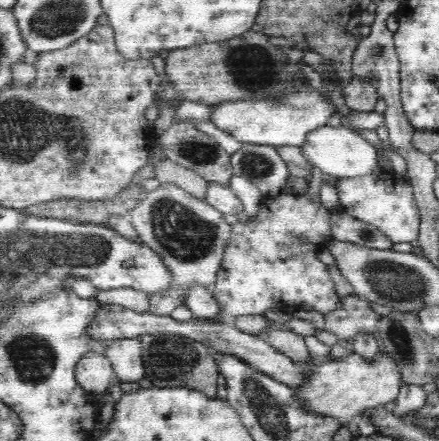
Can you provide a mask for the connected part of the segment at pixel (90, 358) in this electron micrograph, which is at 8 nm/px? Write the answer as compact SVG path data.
M91 352L78 361L75 378L87 392L103 393L116 379L116 373L107 356Z

